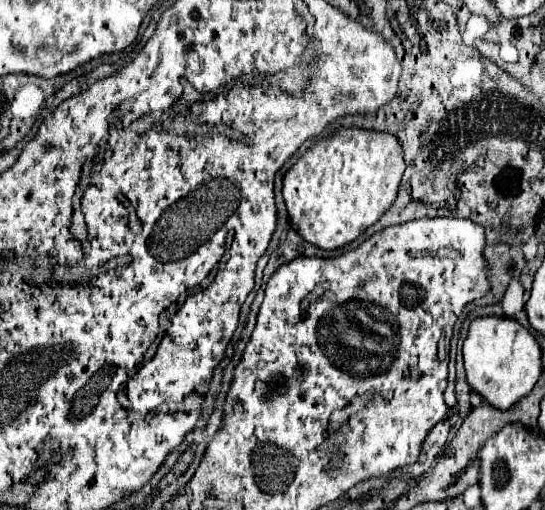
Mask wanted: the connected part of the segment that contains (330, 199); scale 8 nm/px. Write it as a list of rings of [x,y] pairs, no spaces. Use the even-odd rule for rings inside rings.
[[[340,127],[334,135],[316,141],[284,175],[284,201],[292,227],[312,245],[320,249],[338,249],[352,243],[368,227],[372,227],[396,199],[404,173],[404,153],[396,135],[386,131]]]

